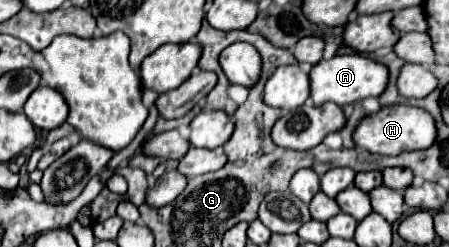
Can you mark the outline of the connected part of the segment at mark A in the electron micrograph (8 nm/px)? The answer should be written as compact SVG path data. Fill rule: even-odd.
M360 54L334 56L330 60L320 60L310 70L310 98L314 106L322 106L324 102L344 106L348 102L358 102L368 96L380 96L386 88L386 82L388 82L388 68L384 64L378 64Z

